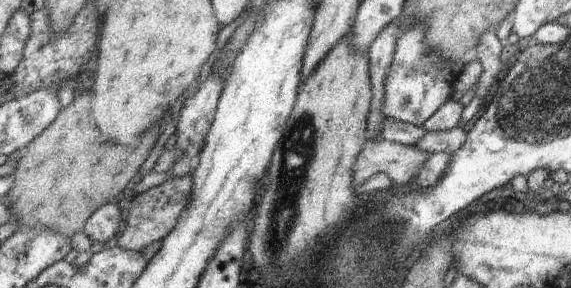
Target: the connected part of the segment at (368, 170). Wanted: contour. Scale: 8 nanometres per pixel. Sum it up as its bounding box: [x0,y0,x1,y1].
[353,139,433,186]

